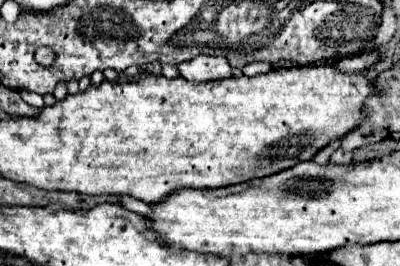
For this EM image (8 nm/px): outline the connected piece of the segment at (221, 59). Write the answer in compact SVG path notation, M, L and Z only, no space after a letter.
M196 56L178 66L180 76L190 82L206 82L206 80L220 80L232 76L232 66L226 56Z

